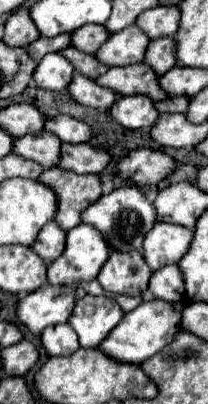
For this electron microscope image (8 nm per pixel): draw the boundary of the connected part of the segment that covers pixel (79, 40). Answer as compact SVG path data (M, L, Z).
M85 24L83 28L77 28L71 34L71 46L79 48L85 54L95 54L97 48L107 40L109 32L103 26L95 26L95 24Z

